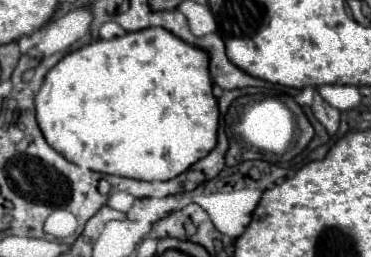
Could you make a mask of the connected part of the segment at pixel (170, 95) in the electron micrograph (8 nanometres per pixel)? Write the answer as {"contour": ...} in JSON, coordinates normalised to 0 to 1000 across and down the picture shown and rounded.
{"contour":[[[407,105],[375,128],[337,128],[332,144],[310,144],[310,152],[267,152],[251,160],[208,198],[181,206],[127,292],[121,315],[105,346],[105,362],[94,370],[94,440],[100,440],[100,479],[105,502],[121,533],[121,549],[170,611],[181,611],[181,626],[224,650],[224,658],[245,658],[261,673],[283,673],[283,681],[326,681],[326,689],[353,689],[353,696],[380,696],[380,704],[450,704],[477,689],[482,673],[504,665],[520,634],[531,634],[536,619],[547,619],[580,564],[585,564],[585,486],[590,486],[590,416],[585,416],[585,385],[569,362],[569,300],[563,300],[563,245],[558,245],[558,214],[515,175],[504,175],[499,160],[488,160],[482,144],[472,144],[466,128],[450,128],[439,105]]]}

